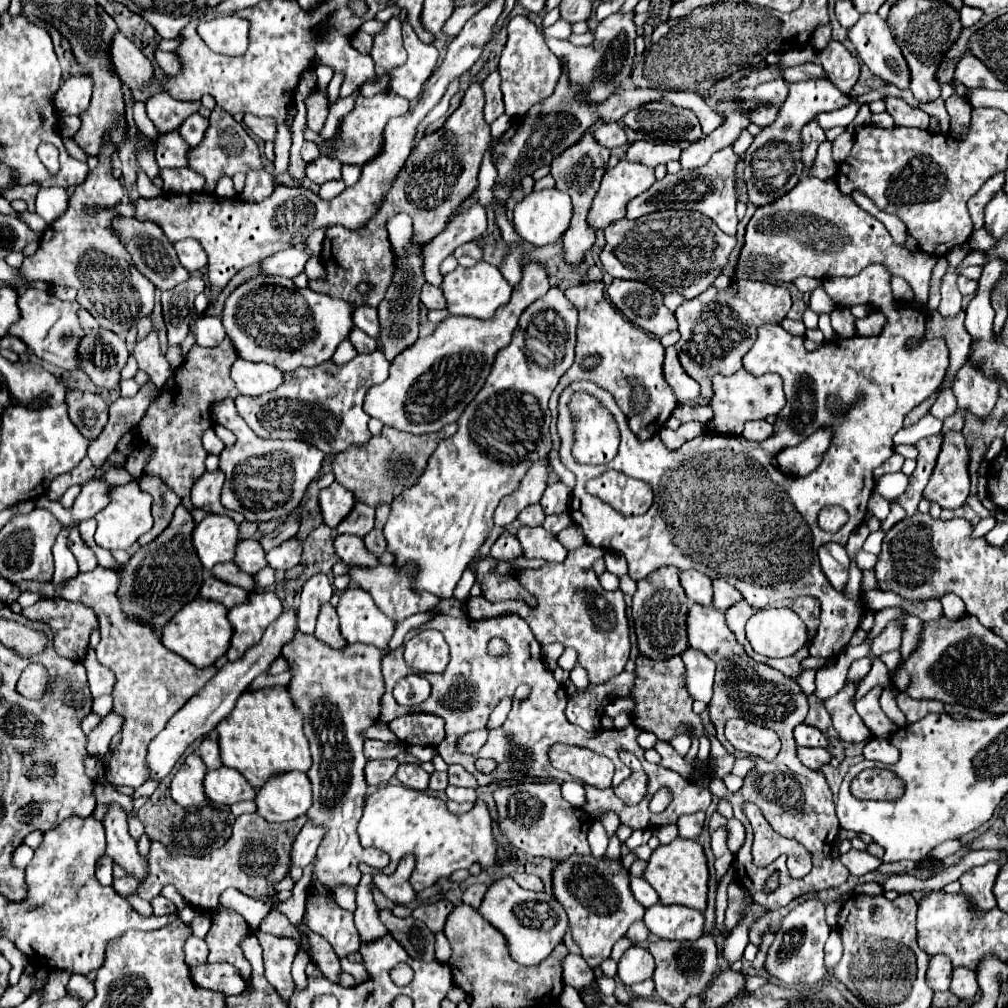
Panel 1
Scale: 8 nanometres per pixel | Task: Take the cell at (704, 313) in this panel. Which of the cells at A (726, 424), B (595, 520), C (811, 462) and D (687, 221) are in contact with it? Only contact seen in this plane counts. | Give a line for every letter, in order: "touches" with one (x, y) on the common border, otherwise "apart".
A: touches (711, 388)
B: touches (755, 340)
C: apart
D: touches (697, 295)

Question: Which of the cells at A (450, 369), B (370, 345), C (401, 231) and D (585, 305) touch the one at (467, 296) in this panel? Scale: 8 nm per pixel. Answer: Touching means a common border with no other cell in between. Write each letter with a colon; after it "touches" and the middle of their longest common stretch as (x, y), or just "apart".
A: touches (484, 319)
B: apart
C: apart
D: apart

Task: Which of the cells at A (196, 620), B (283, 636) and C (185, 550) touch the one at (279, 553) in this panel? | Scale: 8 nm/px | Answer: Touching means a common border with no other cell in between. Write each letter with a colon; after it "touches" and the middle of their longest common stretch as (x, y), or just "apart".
A: apart
B: apart
C: apart

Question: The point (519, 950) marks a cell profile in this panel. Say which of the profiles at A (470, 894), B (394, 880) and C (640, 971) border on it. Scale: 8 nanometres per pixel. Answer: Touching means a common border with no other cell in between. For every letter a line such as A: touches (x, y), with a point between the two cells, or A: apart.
A: touches (483, 898)
B: apart
C: apart

